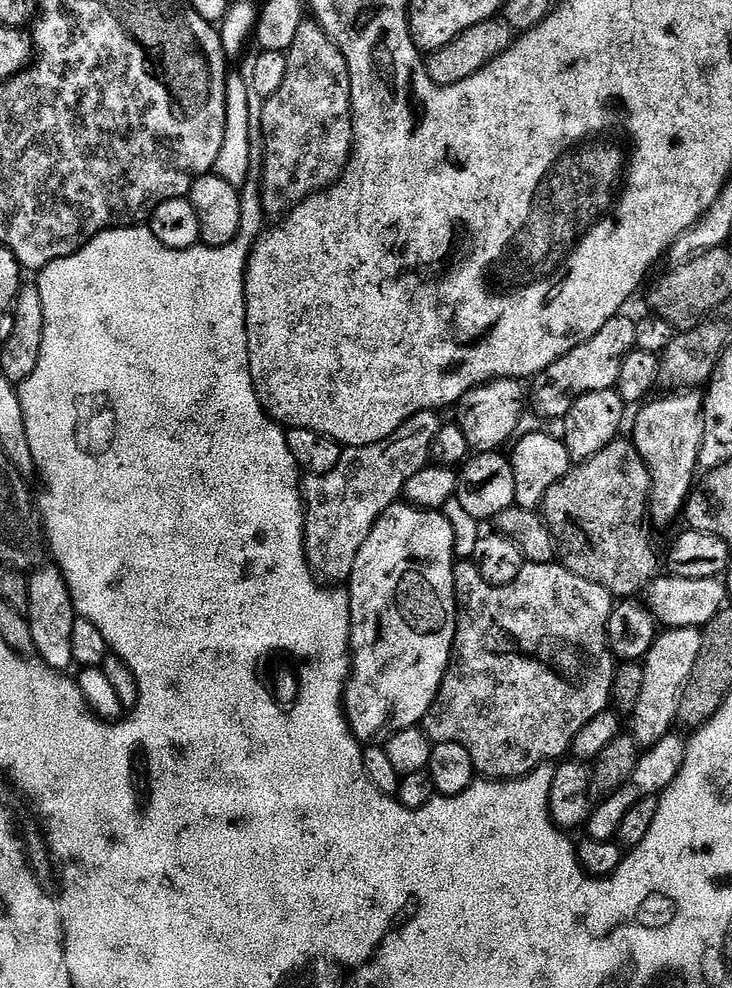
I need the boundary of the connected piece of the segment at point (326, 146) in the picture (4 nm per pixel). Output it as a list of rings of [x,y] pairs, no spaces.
[[[306,22],[287,57],[288,73],[282,86],[263,101],[264,109],[258,112],[258,128],[264,131],[262,199],[268,218],[284,218],[315,192],[331,188],[349,171],[356,142],[351,72],[331,37],[318,23]]]

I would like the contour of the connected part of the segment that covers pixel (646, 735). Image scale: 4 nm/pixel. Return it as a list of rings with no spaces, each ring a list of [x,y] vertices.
[[[669,627],[655,637],[643,663],[644,681],[636,696],[636,709],[632,712],[630,732],[637,744],[651,746],[673,731],[672,723],[677,723],[684,691],[696,668],[703,641],[704,633],[699,627]]]

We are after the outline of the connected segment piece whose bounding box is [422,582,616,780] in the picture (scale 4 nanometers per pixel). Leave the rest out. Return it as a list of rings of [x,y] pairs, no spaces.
[[[596,582],[592,586],[592,608],[588,612],[588,616],[576,616],[576,612],[572,612],[572,616],[568,616],[568,604],[564,604],[564,600],[560,600],[560,604],[556,604],[556,600],[544,600],[544,604],[536,604],[536,600],[532,600],[532,608],[536,608],[536,628],[544,628],[544,636],[548,636],[548,640],[544,640],[544,636],[540,636],[540,640],[532,640],[530,636],[524,636],[524,644],[476,644],[476,640],[472,640],[472,632],[468,632],[468,644],[456,644],[452,663],[448,665],[448,672],[444,675],[442,686],[434,698],[431,710],[423,721],[422,727],[428,737],[434,742],[457,740],[460,744],[467,744],[470,754],[474,758],[477,773],[481,777],[493,780],[514,780],[528,775],[532,769],[539,768],[542,764],[556,762],[556,759],[564,751],[567,753],[571,749],[578,732],[592,718],[597,718],[598,714],[608,710],[613,703],[611,700],[612,687],[616,684],[616,656],[612,653],[611,643],[613,641],[609,635],[609,620],[613,607],[613,593],[603,584]]]

